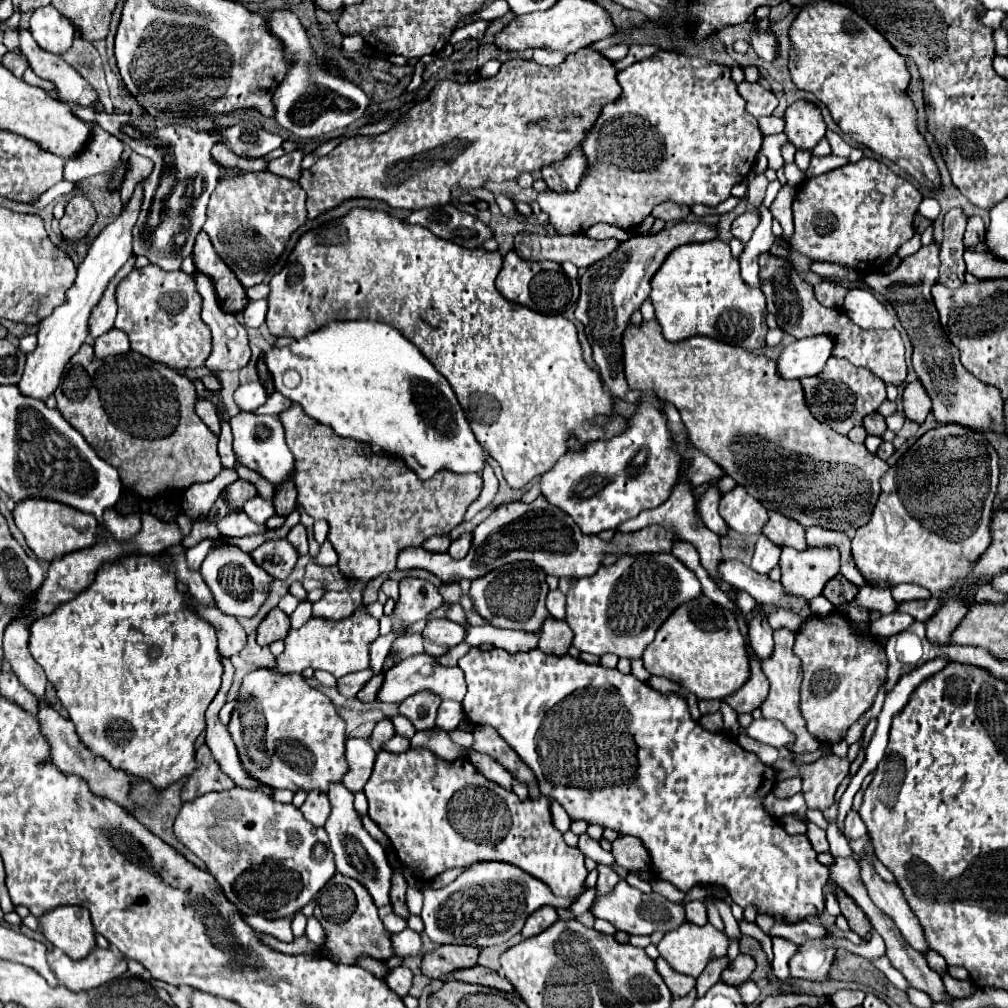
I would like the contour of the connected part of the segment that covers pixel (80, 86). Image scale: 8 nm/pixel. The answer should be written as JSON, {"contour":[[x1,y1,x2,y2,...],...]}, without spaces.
{"contour":[[20,31,20,43,22,43,20,47,22,53,30,61,30,69,37,76,53,82,59,98,64,103,78,103,82,107,94,107,98,103,96,89,62,57,40,49,30,31]]}

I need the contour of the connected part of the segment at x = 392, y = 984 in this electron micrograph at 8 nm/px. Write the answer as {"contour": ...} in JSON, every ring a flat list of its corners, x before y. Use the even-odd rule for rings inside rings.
{"contour":[[396,967,388,973,386,983,392,991,396,991,400,997,406,997,412,987,412,971,408,967]]}

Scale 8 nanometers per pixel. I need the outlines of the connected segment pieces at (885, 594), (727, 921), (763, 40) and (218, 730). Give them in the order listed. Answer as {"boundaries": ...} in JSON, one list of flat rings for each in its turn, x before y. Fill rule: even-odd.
{"boundaries":[[[864,585,854,603,866,607,866,609,872,609,872,611,880,611,880,613,894,613,898,609,898,603,892,599,890,595,890,589,878,589,878,587,870,587,870,585]],[[716,901,716,905,718,905,718,911,720,911,720,915,722,915,722,921,724,921,724,931,726,931,726,935,728,937,734,937,734,939,738,939,741,937,740,929,738,929,738,921,734,919,734,915,732,915,732,911,730,911,730,907,724,903,724,901]],[[762,19,760,21,760,31,756,31,752,35,752,47,754,47,754,51,764,61,774,61,774,55,776,55,776,39,774,39,772,33,764,31,766,27,770,27,770,21,768,19]],[[220,657,220,661,224,667,224,675,222,675,222,687,206,711,206,745,210,747,214,759,220,763,224,773,228,773,238,787,258,789,258,791,272,795,274,791,270,787,262,787,260,783,256,783,254,779,248,779,248,775,244,775,244,767,240,767,240,757,232,743,232,737,228,735,228,727,218,717,222,705,226,703,226,695,228,695,228,689,232,687,232,677,234,677,234,667,232,667,230,659]]]}

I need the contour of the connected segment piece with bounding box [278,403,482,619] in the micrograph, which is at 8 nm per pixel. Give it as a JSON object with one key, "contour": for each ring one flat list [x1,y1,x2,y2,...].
{"contour":[[292,403,290,409,282,411,280,421,286,431,286,443,294,453,294,483,298,489,298,503,312,519,324,519,328,523,328,541,336,549,340,561,340,573,354,581,346,591,340,593,324,593,320,601,316,601,314,615,322,619,346,619,358,607,362,607,362,595,368,581,376,579,382,573,396,571,396,557,406,547,418,547,432,535,450,533,456,525,462,523,468,505,482,491,480,475,434,475,428,481,416,479,412,471,400,463,400,459,392,459,388,455,376,455,368,445,362,445,352,439,336,437,334,431,326,425,316,423,312,417,304,415,302,407]]}

